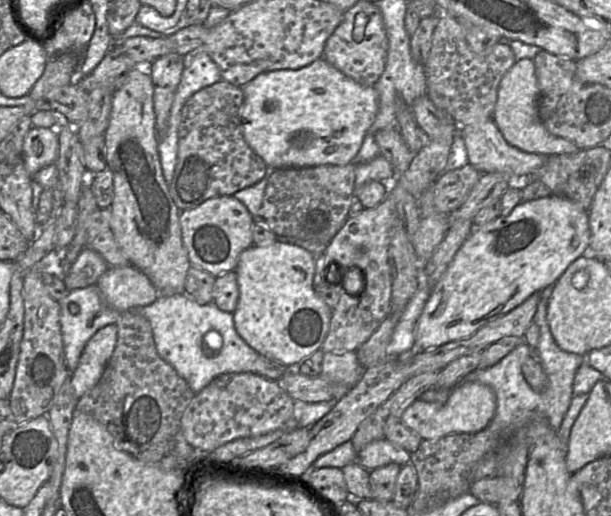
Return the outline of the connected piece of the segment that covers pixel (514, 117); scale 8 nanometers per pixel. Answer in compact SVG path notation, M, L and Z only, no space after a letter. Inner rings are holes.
M521 59L503 76L497 93L492 120L507 143L521 151L543 156L570 154L579 151L571 141L548 132L538 114L539 87L534 60Z

